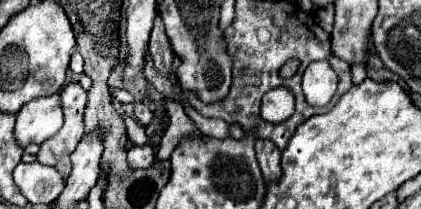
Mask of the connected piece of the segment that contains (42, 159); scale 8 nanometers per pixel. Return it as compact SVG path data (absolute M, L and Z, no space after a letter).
M70 82L60 90L60 98L64 108L64 126L40 146L36 158L40 164L56 168L66 178L72 168L70 154L84 136L84 108L88 104L88 96L78 82Z

